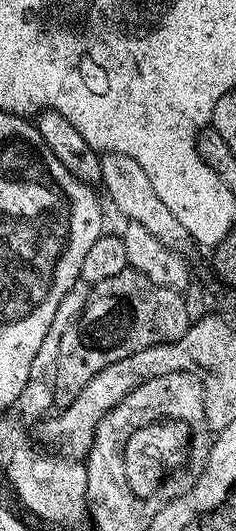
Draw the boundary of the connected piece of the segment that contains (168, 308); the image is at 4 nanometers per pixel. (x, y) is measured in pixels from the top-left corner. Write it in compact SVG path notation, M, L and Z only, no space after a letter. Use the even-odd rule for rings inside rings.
M130 269L117 273L113 277L105 277L98 284L99 299L107 299L107 307L119 307L119 315L127 315L127 319L85 319L80 316L61 337L61 345L57 352L57 389L55 390L55 407L62 409L71 404L113 361L121 361L121 357L129 357L141 349L156 347L162 343L172 343L190 329L192 321L185 313L185 301L180 292L153 285L149 277ZM115 291L123 291L123 299L115 295Z

